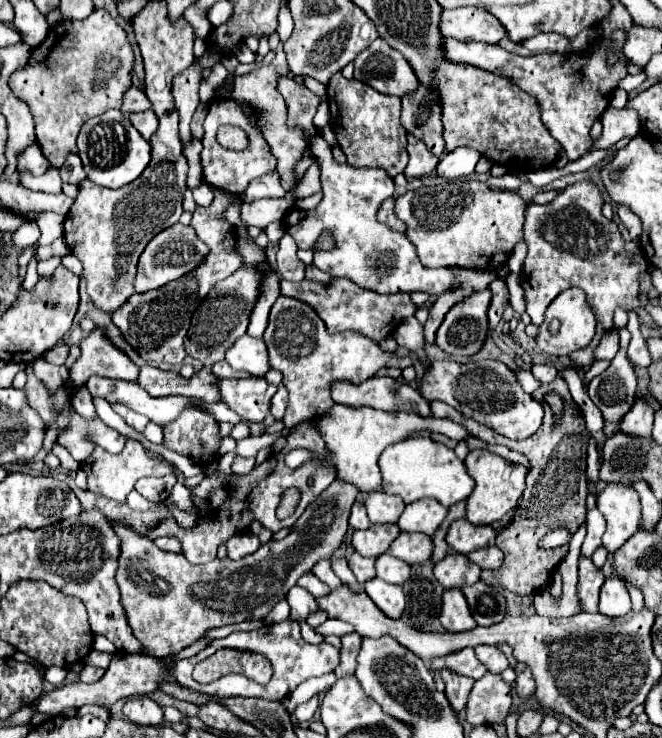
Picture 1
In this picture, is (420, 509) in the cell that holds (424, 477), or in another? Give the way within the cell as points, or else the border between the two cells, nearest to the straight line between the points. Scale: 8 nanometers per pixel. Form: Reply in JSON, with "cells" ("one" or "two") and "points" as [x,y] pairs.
{"cells":"two","points":[[404,505],[413,503],[415,500],[420,500],[421,498],[432,498],[438,500],[443,506],[446,506],[448,509]]}

